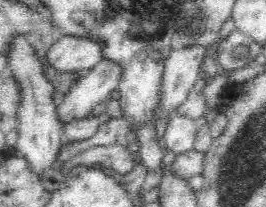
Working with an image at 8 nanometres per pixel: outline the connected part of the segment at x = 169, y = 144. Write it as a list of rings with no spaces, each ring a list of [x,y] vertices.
[[[172,115],[162,136],[165,150],[173,152],[176,156],[192,150],[194,148],[195,132],[198,128],[197,120]]]

